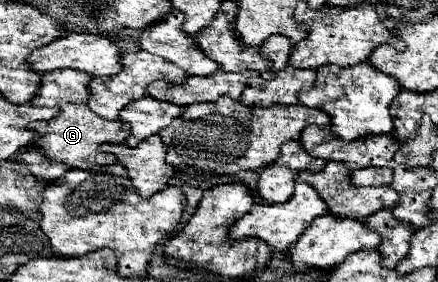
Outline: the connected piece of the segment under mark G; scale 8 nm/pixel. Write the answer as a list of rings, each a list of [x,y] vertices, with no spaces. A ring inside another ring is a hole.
[[[52,70],[50,74],[44,74],[40,80],[40,88],[30,104],[34,106],[58,106],[60,114],[48,122],[34,122],[30,124],[30,130],[38,132],[40,140],[34,140],[32,146],[40,148],[44,156],[52,158],[54,162],[68,164],[68,168],[76,170],[90,170],[92,166],[110,166],[116,162],[112,154],[100,154],[100,144],[122,144],[126,138],[126,126],[118,120],[104,120],[96,114],[92,114],[86,106],[90,92],[88,92],[88,74],[78,74],[74,70]]]

